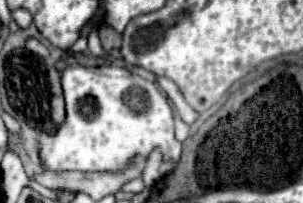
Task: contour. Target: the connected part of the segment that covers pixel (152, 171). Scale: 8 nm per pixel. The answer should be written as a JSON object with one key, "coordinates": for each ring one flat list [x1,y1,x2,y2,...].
{"coordinates":[[154,151,148,161,146,161,146,167,142,171,142,179,146,183,146,187,152,187,158,179,160,179,160,165,162,165,162,155,160,151]]}

